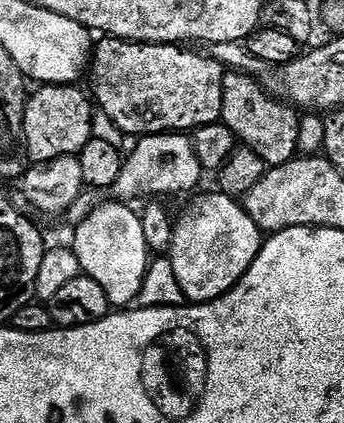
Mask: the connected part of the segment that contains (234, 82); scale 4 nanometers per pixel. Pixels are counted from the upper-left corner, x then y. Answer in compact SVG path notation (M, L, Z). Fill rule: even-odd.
M226 74L220 122L226 123L244 146L259 153L266 165L290 163L298 154L301 115L288 102L272 99L257 83L252 75Z

